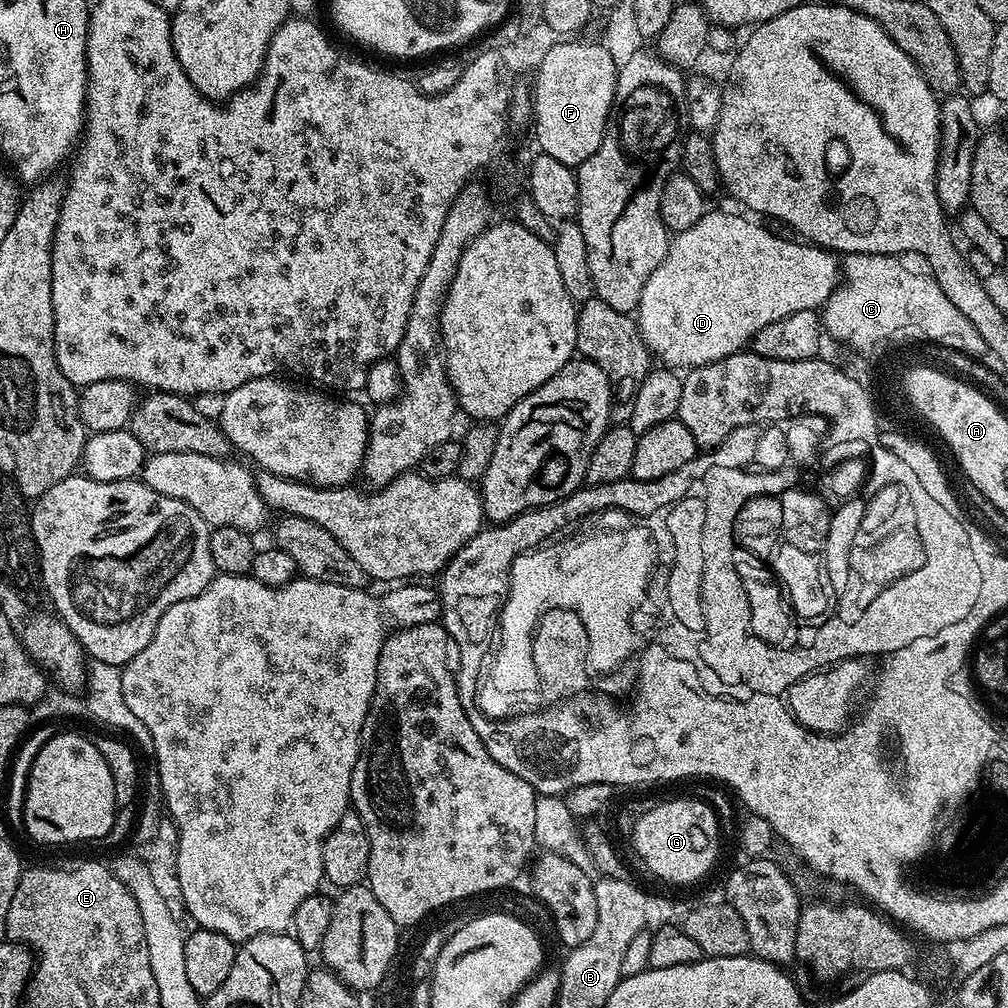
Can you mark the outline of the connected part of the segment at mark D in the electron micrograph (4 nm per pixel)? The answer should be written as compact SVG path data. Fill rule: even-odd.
M706 211L694 226L671 237L666 258L658 270L646 278L646 286L642 286L638 323L649 352L661 365L673 370L691 370L747 349L762 326L770 326L770 322L778 322L778 318L786 318L798 310L814 312L823 309L841 283L841 261L827 248L795 239L783 240L770 229L744 216Z

